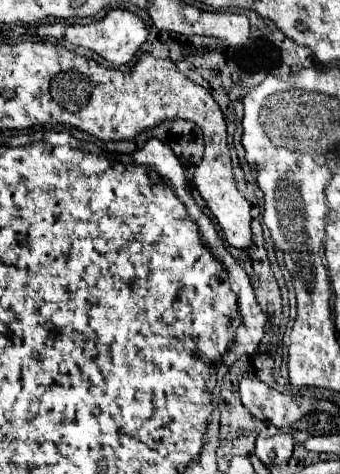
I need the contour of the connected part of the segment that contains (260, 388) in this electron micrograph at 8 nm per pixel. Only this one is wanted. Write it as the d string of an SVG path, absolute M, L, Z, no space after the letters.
M241 379L239 391L245 409L253 417L269 421L275 427L289 427L315 409L315 399L283 395L257 379Z

